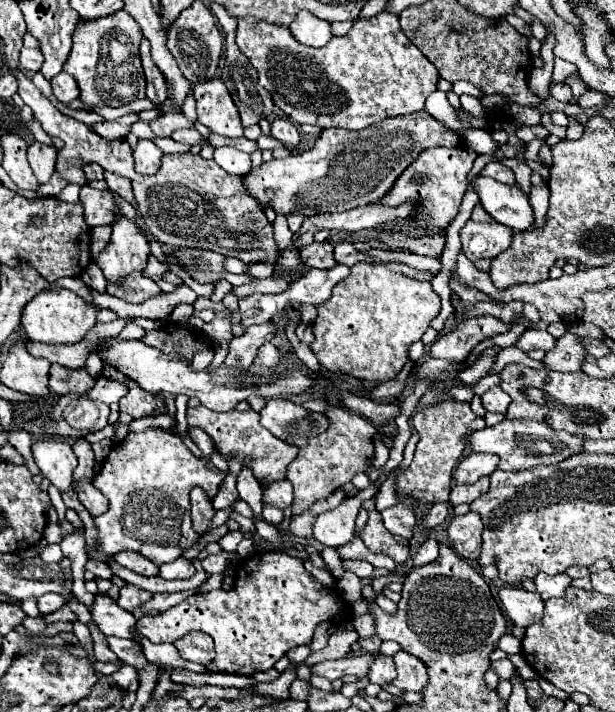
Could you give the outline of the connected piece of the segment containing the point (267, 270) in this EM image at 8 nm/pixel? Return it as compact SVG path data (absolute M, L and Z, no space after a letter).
M249 264L247 266L247 274L253 278L271 278L273 272L275 272L275 268L269 264Z

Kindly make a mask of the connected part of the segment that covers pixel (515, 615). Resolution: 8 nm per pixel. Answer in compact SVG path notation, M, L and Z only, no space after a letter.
M503 586L499 598L507 618L515 626L527 628L529 624L539 622L543 616L543 600L537 592L529 592L517 586Z

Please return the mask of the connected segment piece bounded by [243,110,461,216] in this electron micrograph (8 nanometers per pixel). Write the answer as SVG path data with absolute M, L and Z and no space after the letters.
M421 110L387 118L381 122L381 128L377 124L361 132L343 128L323 130L311 150L291 154L283 160L263 162L257 170L245 174L243 182L245 188L261 202L261 206L271 204L275 212L301 212L303 216L341 212L383 198L397 176L427 148L457 148L459 144L461 134L457 130L439 124L439 120L435 120L429 112Z

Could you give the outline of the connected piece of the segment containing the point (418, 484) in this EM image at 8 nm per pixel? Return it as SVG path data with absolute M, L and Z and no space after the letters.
M445 400L437 402L437 406L427 406L413 416L415 430L419 434L419 444L415 448L415 458L411 466L397 478L397 494L417 498L417 504L431 504L431 502L447 502L453 468L457 466L463 448L465 448L465 434L473 430L485 428L485 420L475 416L467 402Z

